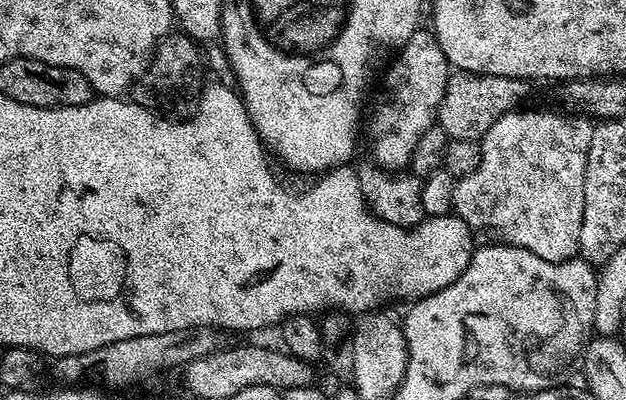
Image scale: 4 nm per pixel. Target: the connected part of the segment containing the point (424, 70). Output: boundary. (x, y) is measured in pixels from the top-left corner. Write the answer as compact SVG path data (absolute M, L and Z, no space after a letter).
M418 30L407 38L384 72L380 77L381 89L377 92L373 113L367 116L369 140L373 143L371 156L383 168L405 170L409 166L409 156L415 150L415 142L419 142L419 138L434 127L437 111L447 90L451 65L432 31Z

